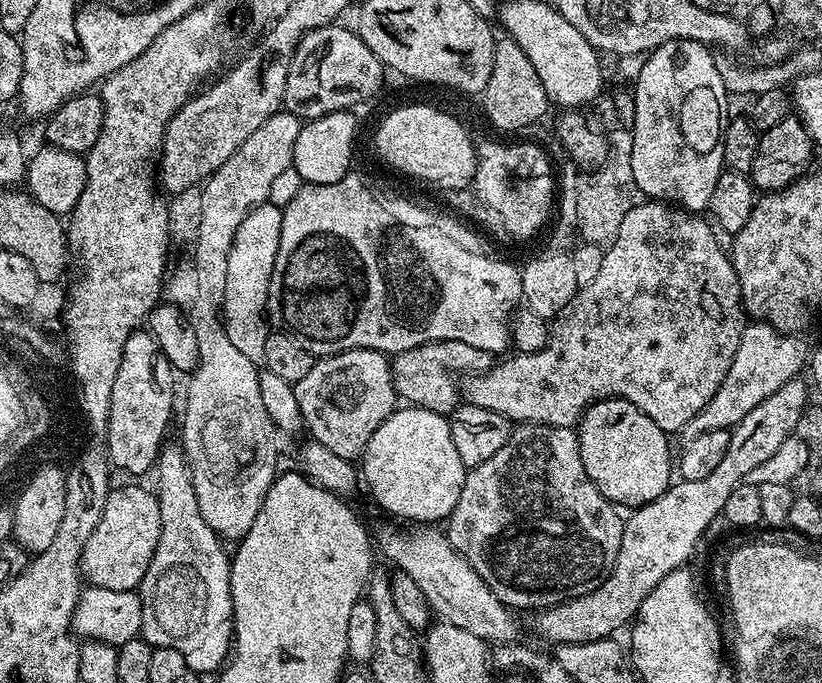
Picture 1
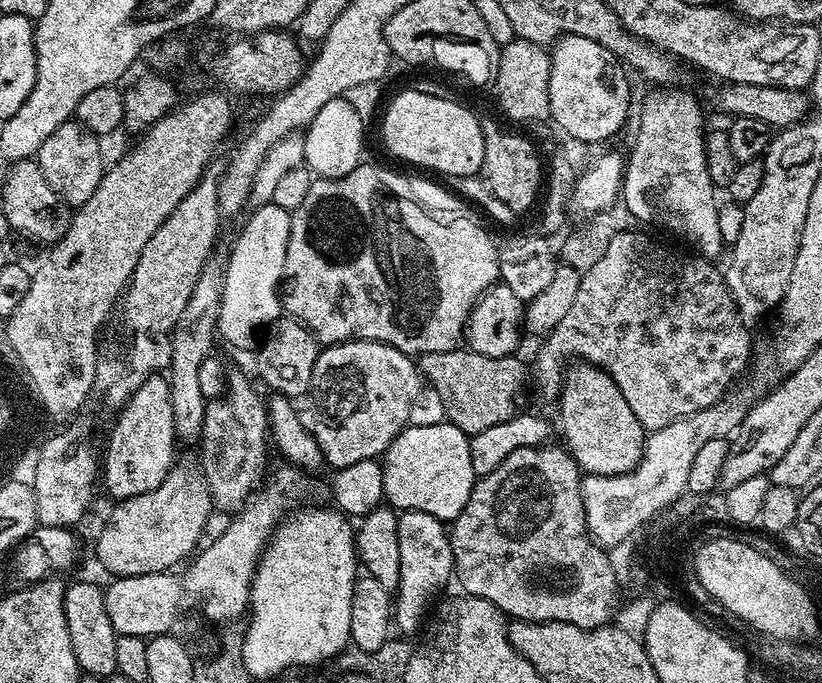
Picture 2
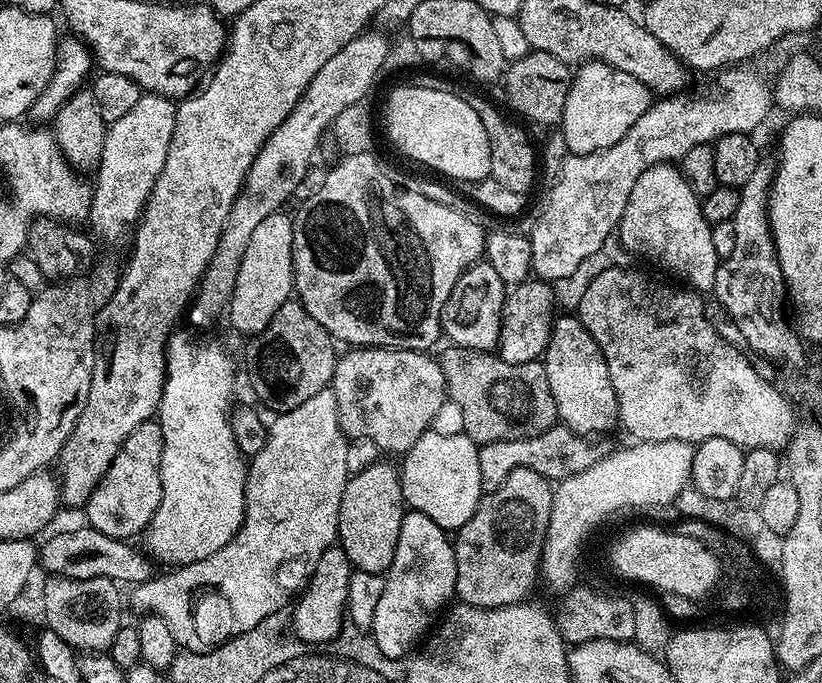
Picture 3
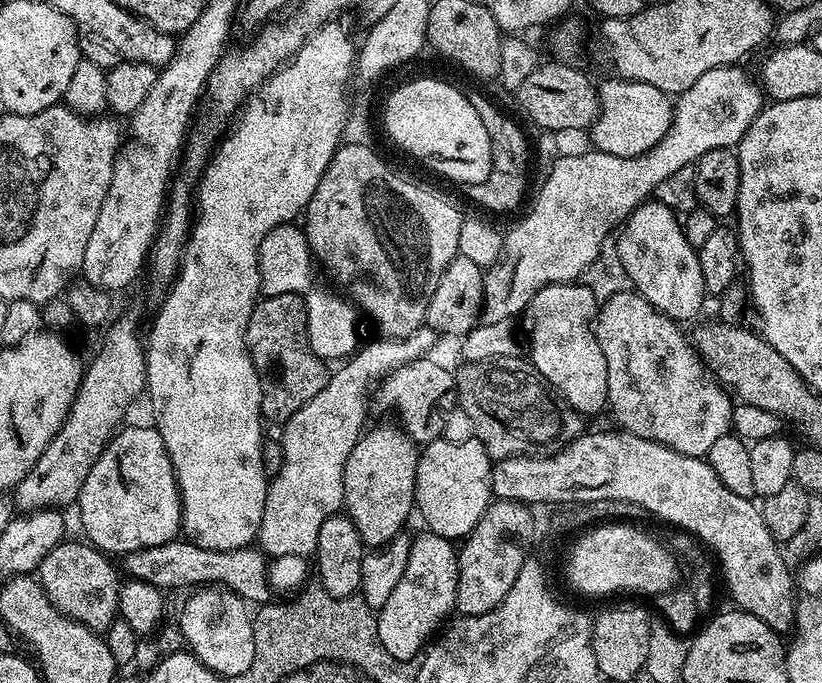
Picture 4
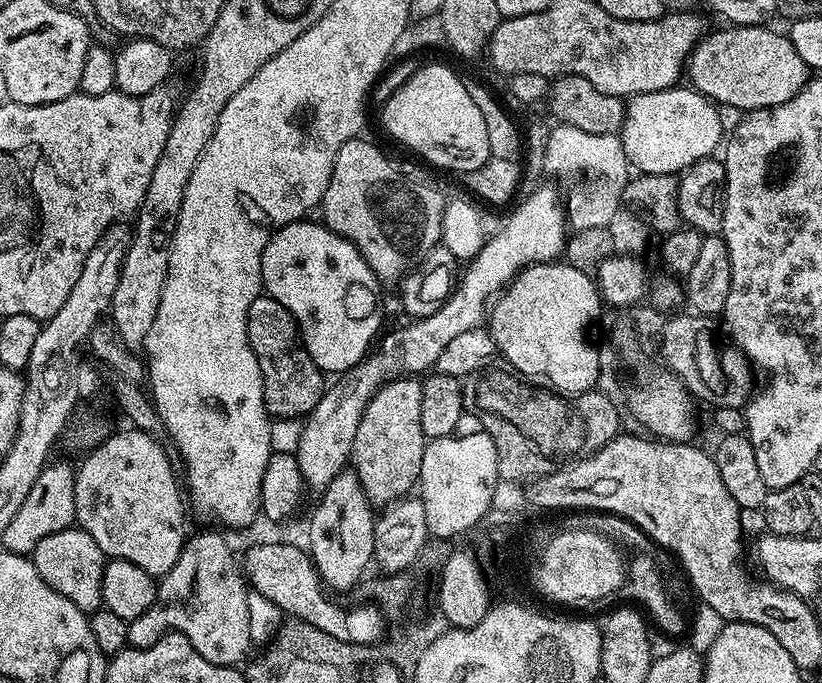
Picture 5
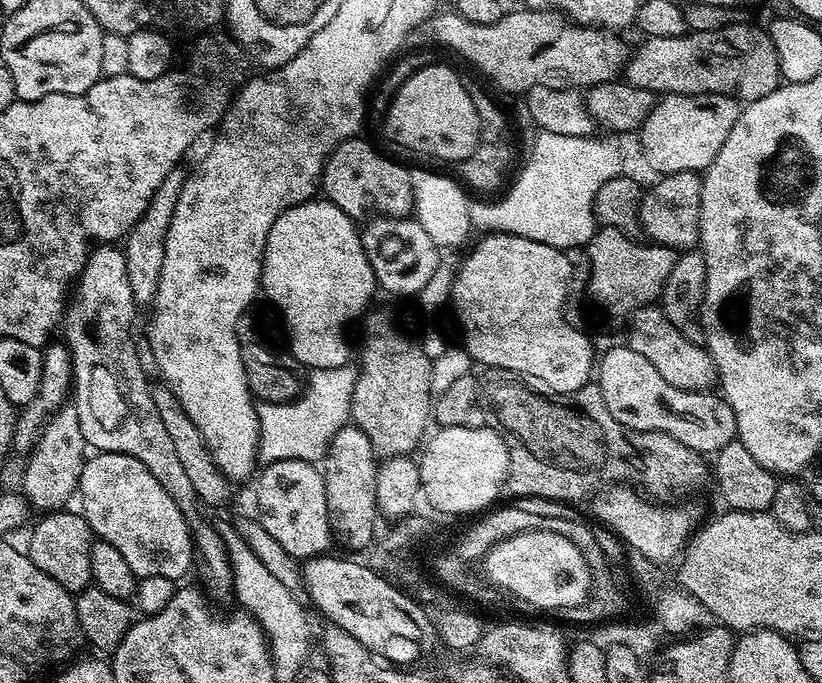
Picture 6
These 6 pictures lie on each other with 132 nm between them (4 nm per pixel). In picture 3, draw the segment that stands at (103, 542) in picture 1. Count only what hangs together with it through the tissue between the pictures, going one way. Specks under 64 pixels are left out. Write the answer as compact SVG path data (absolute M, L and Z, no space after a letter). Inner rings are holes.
M179 334L173 335L169 339L166 353L166 379L158 409L158 423L164 435L162 462L160 463L162 494L164 497L160 499L160 505L154 514L154 518L148 523L147 528L142 533L142 541L144 540L144 544L142 543L143 551L151 556L153 561L160 563L161 560L162 563L168 564L164 566L193 564L202 558L210 558L210 554L218 554L218 550L222 550L222 546L226 546L226 542L230 542L234 538L234 534L238 534L238 530L244 525L244 495L246 494L246 482L248 481L248 464L246 463L245 455L238 448L238 442L235 441L229 420L230 409L234 404L234 401L232 402L232 391L235 388L236 376L232 373L232 360L224 353L222 345L191 344L186 337L179 336Z

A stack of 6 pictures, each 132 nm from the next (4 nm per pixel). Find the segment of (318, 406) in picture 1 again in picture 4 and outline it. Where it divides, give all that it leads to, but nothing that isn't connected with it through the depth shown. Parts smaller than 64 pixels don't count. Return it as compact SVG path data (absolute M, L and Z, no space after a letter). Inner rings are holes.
M421 358L394 370L379 381L374 400L384 408L393 408L400 415L399 427L412 439L413 444L423 446L445 435L444 427L457 407L456 378L432 358Z

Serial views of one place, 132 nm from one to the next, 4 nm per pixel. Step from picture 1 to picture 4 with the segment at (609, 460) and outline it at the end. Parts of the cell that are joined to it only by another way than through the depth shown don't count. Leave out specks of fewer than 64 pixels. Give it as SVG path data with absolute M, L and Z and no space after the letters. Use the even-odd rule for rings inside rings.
M581 282L547 284L534 294L526 309L528 324L532 327L535 375L553 389L556 387L568 403L565 405L584 418L605 411L608 402L608 359L602 354L594 331L597 311L598 301Z

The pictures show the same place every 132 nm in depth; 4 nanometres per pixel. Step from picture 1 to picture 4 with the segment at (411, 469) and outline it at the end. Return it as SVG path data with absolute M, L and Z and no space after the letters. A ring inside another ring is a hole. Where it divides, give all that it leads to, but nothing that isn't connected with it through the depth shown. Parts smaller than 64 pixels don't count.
M441 438L423 445L416 461L415 511L428 523L427 531L456 542L482 518L492 496L492 464L488 451L475 438Z

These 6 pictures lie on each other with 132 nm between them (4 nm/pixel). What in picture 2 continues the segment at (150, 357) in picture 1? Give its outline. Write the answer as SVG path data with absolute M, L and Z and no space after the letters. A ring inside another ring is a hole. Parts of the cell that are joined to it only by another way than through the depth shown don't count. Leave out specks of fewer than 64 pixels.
M153 374L148 379L143 380L133 391L132 395L128 397L128 401L124 403L124 407L119 409L118 415L120 416L116 420L116 425L112 428L112 437L108 440L108 453L103 453L102 456L102 488L105 488L110 495L113 496L113 501L119 502L122 500L129 500L134 498L138 494L150 494L150 490L158 490L158 486L162 486L162 482L168 476L169 470L174 466L172 460L176 456L176 448L178 441L176 439L176 431L174 430L174 410L172 409L172 403L170 402L170 386L168 385L168 377L164 374Z

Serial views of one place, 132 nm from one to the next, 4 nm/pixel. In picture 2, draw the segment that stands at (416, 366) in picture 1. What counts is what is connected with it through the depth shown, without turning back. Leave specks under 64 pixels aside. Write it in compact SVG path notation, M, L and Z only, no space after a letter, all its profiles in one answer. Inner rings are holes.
M461 346L453 352L426 352L419 357L418 367L421 377L430 387L436 391L436 396L440 399L440 404L444 407L447 419L458 430L462 430L472 437L474 434L482 434L482 430L487 430L489 426L498 426L498 422L506 422L511 416L517 415L516 399L520 396L520 391L524 388L524 379L527 381L530 376L526 364L519 360L519 355L513 354L502 358L490 358L486 354L478 354Z

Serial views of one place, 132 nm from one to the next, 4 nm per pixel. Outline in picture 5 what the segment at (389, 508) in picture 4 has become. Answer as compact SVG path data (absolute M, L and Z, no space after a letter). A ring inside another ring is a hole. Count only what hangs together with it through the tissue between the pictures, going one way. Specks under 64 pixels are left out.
M416 378L389 379L370 398L358 422L350 457L351 471L356 473L369 504L387 506L417 487L426 443L421 410L422 384Z

